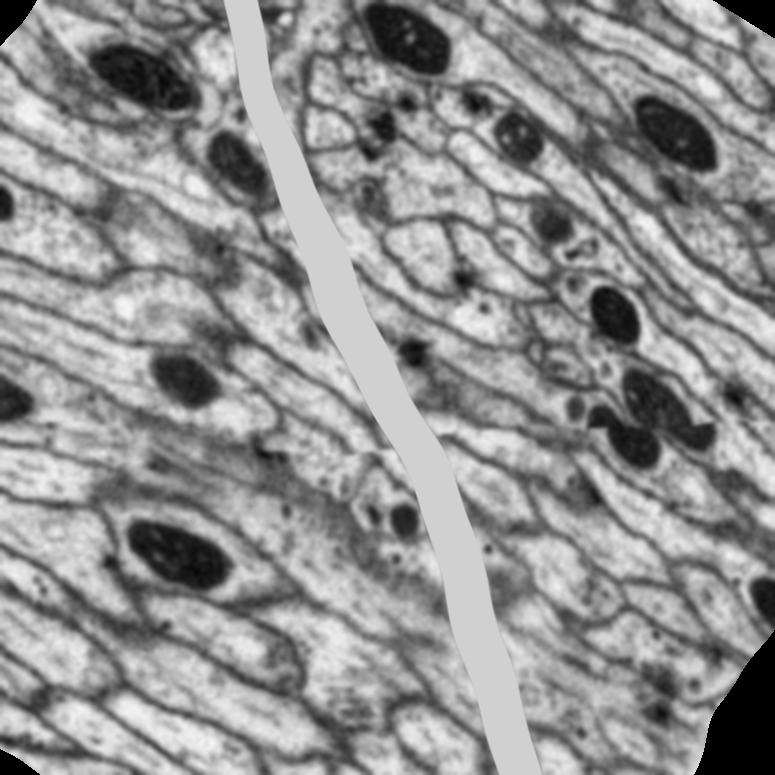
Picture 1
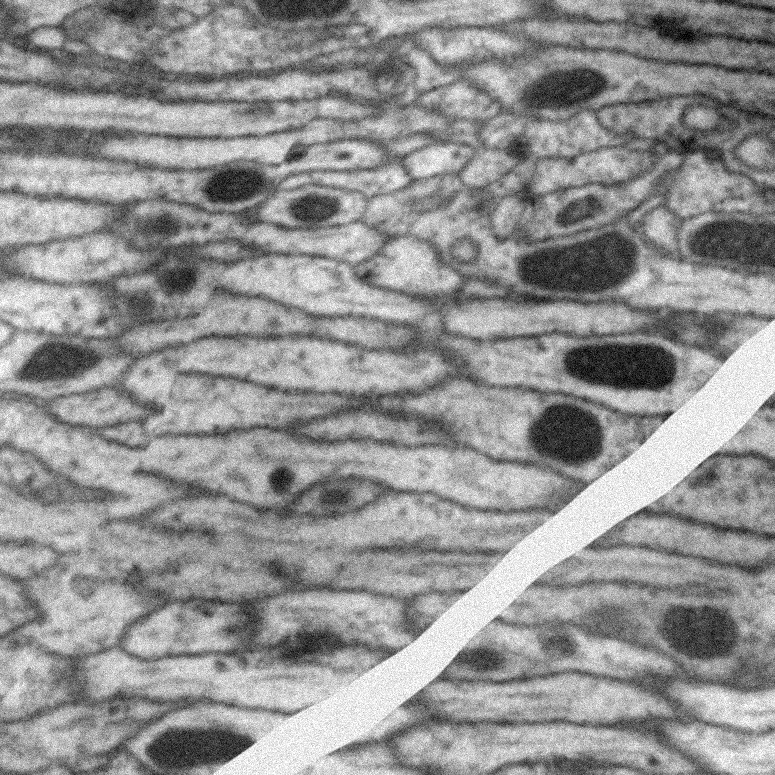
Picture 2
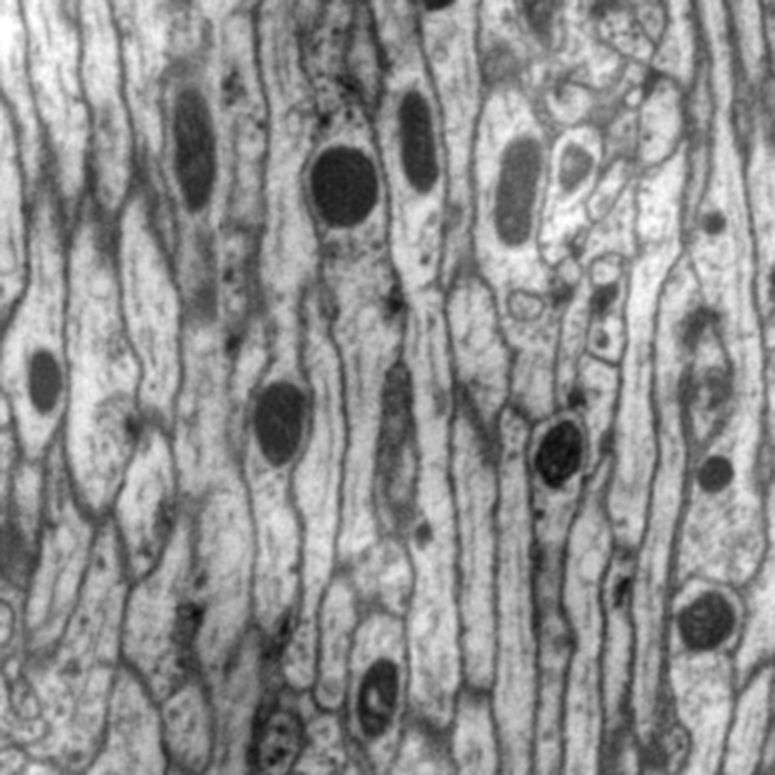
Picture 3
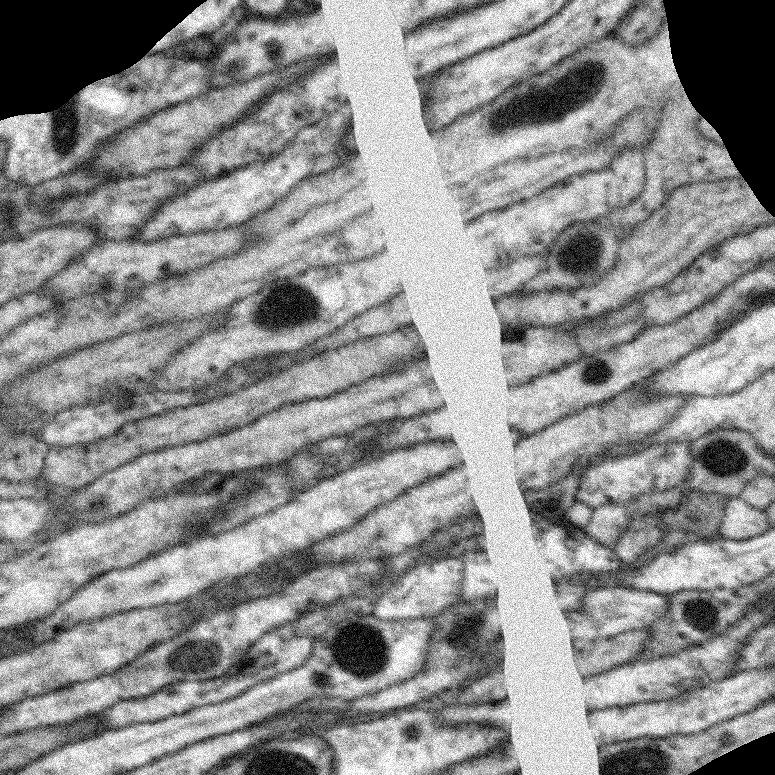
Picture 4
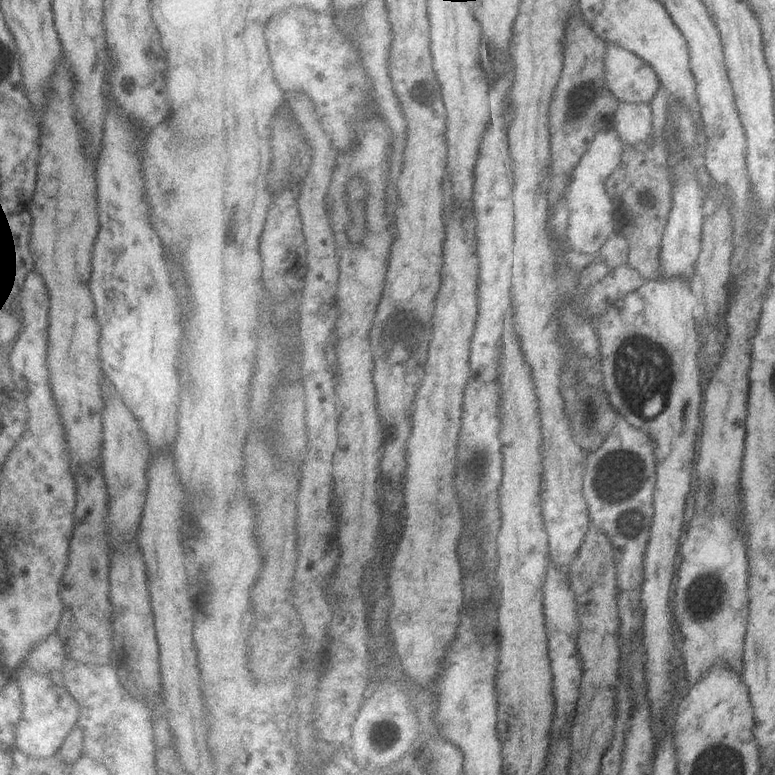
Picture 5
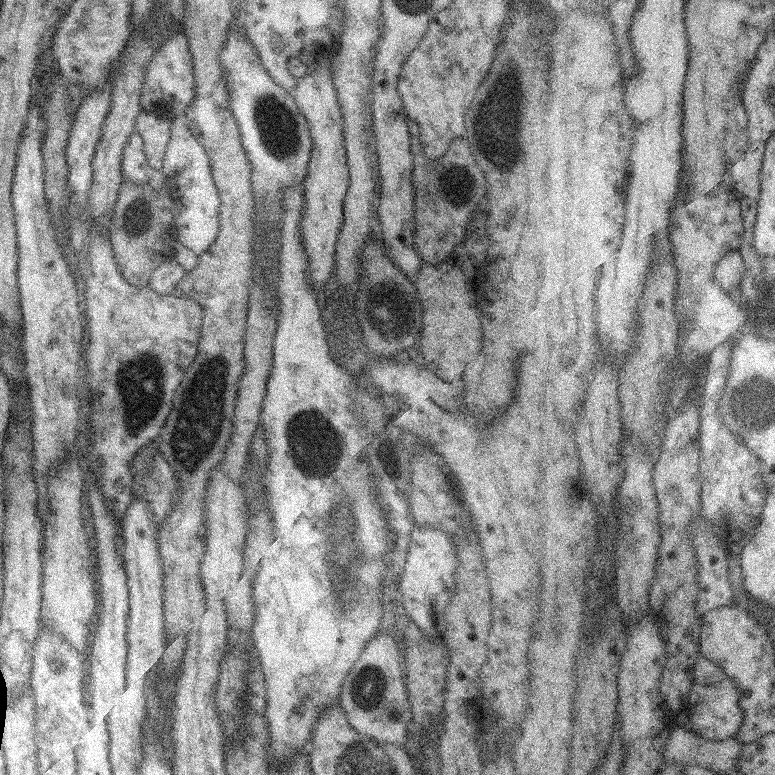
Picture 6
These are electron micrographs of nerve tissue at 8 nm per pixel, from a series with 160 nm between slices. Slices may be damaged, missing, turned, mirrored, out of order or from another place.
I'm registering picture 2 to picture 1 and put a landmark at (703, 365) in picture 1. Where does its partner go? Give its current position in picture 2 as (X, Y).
(131, 161)

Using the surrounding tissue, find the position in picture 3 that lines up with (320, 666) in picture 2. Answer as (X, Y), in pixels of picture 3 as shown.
(101, 418)

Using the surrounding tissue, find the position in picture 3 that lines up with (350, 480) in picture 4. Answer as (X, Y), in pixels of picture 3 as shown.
(461, 433)

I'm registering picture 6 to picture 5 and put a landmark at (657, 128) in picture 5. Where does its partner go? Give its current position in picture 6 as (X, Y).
(124, 137)

